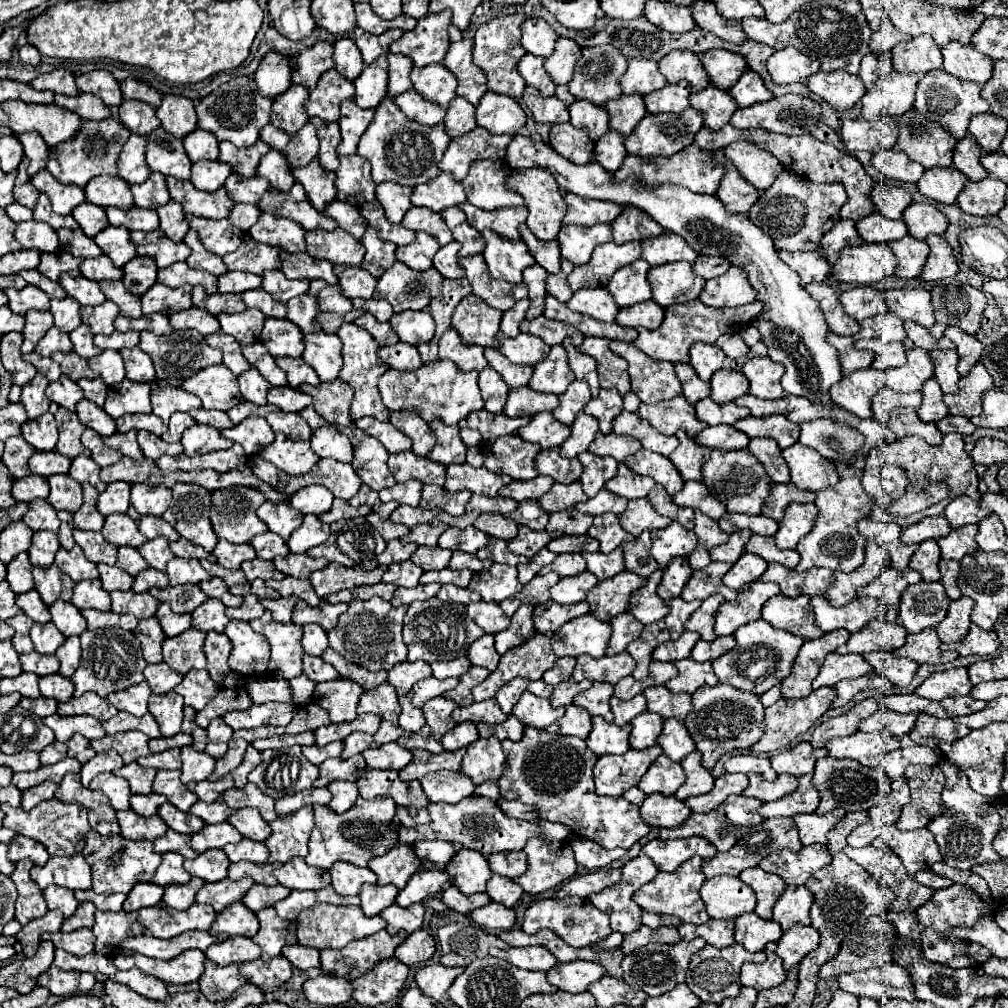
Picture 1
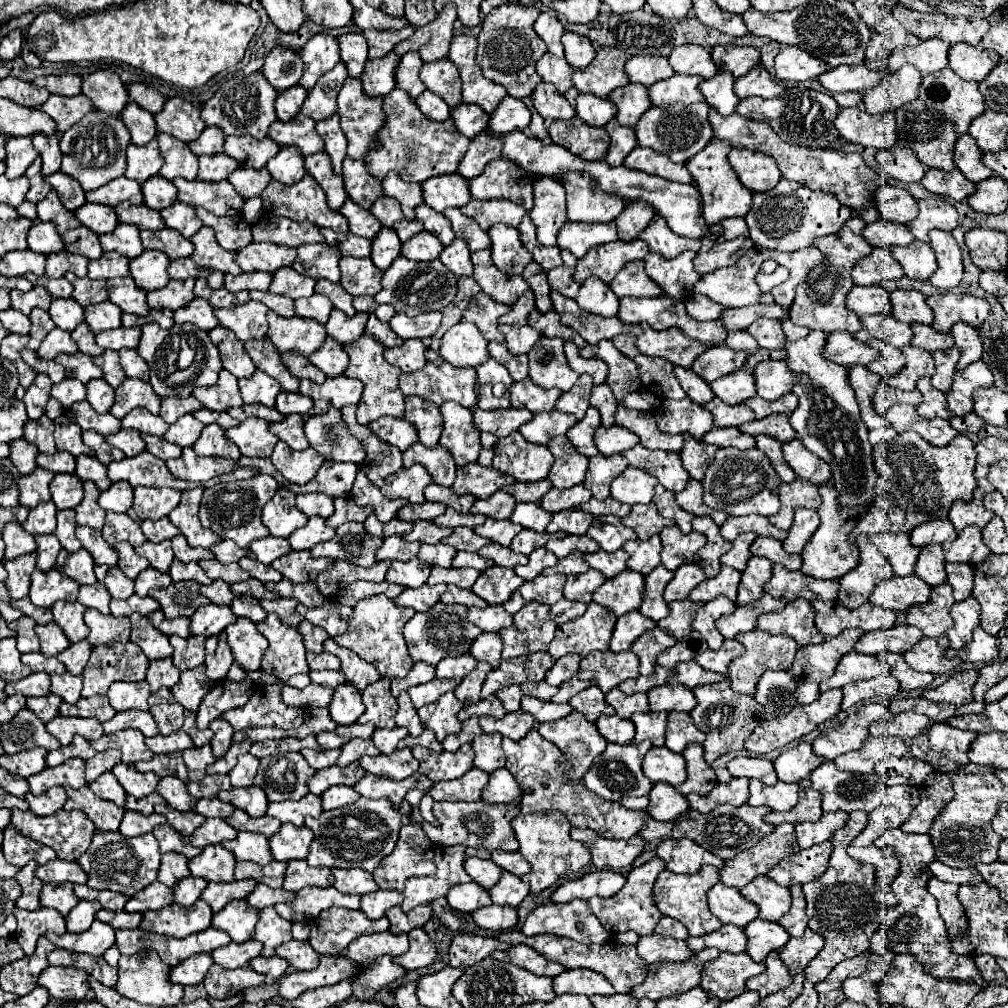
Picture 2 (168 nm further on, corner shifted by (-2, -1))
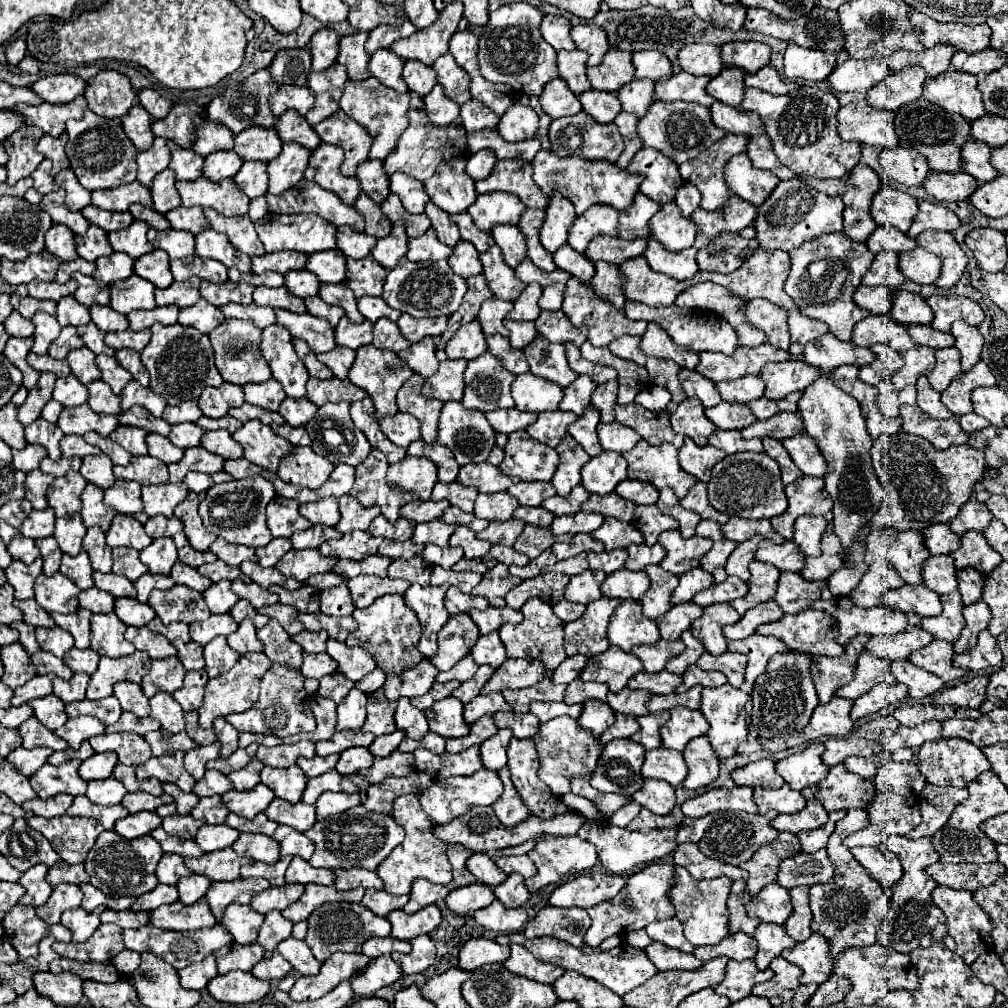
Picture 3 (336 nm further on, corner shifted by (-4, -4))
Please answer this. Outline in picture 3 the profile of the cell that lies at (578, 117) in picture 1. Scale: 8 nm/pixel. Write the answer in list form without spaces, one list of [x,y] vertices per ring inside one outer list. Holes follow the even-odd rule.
[[[587,90],[579,96],[583,110],[591,114],[599,124],[611,124],[615,116],[621,112],[621,104],[617,94],[601,92],[601,90]]]

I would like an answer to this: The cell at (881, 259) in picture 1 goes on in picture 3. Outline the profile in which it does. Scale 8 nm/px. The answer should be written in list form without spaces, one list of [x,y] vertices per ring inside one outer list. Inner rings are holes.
[[[881,252],[881,254],[877,254],[873,264],[871,264],[871,268],[861,278],[861,284],[865,284],[865,286],[883,284],[883,286],[899,288],[907,278],[901,274],[897,262],[899,262],[899,258],[897,258],[895,252]]]

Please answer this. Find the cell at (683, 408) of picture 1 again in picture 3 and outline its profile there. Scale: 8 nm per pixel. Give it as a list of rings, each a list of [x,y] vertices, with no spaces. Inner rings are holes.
[[[687,398],[671,414],[671,426],[675,432],[689,436],[697,446],[705,446],[707,438],[717,430],[717,426],[705,416],[705,408],[697,398]]]

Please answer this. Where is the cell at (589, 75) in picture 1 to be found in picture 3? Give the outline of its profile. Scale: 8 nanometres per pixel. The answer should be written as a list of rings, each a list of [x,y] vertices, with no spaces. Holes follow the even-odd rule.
[[[609,50],[599,66],[587,68],[587,76],[595,90],[617,92],[621,86],[635,78],[631,54],[623,50]]]

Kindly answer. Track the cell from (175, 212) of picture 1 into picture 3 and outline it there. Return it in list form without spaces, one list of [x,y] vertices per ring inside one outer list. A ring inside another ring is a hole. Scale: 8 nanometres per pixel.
[[[179,206],[179,208],[171,210],[171,212],[167,212],[165,218],[171,222],[171,228],[187,230],[191,234],[201,234],[203,230],[209,228],[209,222],[203,216],[203,208],[201,206],[193,206],[193,208]]]

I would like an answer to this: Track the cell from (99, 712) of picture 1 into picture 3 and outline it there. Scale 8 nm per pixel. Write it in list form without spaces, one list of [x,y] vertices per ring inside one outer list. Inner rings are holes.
[[[109,696],[109,698],[103,698],[103,700],[87,700],[85,698],[81,702],[71,702],[65,708],[67,708],[69,718],[81,716],[81,714],[91,714],[91,716],[99,718],[105,726],[115,724],[119,720],[119,716],[123,714],[115,696]]]

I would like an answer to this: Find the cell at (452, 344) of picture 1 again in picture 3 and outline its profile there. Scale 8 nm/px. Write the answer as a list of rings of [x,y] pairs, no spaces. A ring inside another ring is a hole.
[[[477,320],[465,324],[455,332],[455,336],[449,340],[445,346],[447,358],[463,358],[463,360],[473,360],[481,356],[487,350],[481,324]]]

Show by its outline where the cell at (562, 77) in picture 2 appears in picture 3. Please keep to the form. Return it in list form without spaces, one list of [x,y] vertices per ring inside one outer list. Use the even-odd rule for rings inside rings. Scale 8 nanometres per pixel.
[[[573,50],[573,52],[557,52],[557,68],[559,68],[559,76],[569,84],[569,88],[573,90],[573,94],[581,94],[587,92],[589,86],[589,78],[585,74],[585,62],[587,62],[589,54],[585,54],[583,50]]]

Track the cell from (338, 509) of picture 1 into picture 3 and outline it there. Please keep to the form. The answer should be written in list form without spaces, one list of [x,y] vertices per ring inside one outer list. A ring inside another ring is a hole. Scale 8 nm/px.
[[[341,496],[339,498],[339,510],[341,510],[341,520],[337,524],[339,532],[351,532],[351,530],[367,530],[367,526],[381,514],[377,506],[365,508],[351,496]]]

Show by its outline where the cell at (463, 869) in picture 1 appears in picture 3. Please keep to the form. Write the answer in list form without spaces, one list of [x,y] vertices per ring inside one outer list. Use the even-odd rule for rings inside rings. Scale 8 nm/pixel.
[[[473,854],[467,858],[467,870],[477,878],[477,882],[495,888],[497,884],[505,882],[507,874],[495,866],[495,862],[487,854]]]

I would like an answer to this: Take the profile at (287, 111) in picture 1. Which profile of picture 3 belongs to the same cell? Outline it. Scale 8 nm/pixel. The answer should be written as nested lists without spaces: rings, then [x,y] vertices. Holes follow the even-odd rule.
[[[293,84],[279,86],[279,90],[271,96],[271,108],[275,116],[281,116],[289,108],[305,116],[311,110],[313,102],[315,102],[313,92],[307,86],[293,86]]]

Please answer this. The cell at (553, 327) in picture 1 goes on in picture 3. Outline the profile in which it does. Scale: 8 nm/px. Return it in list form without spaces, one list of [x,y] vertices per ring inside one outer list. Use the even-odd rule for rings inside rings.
[[[557,310],[557,312],[541,312],[535,320],[535,326],[541,336],[545,336],[551,342],[573,342],[575,346],[581,346],[587,340],[585,328],[575,328],[569,318]]]

